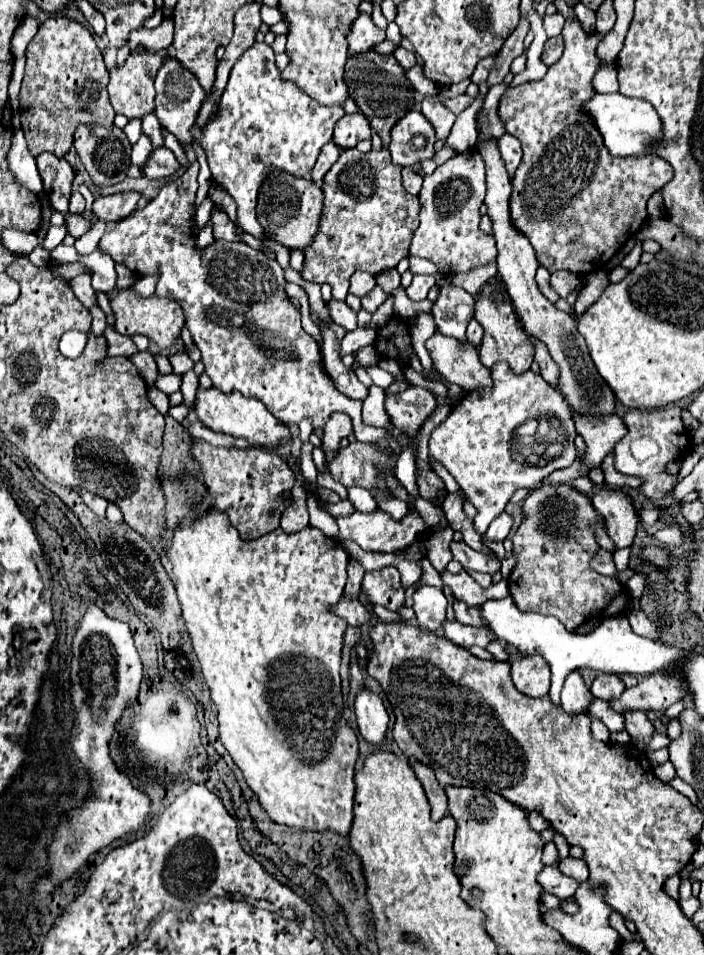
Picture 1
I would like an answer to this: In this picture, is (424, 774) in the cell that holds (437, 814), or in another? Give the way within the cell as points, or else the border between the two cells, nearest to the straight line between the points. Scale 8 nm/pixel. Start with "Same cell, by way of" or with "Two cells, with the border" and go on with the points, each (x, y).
Same cell, by way of (431, 794)

